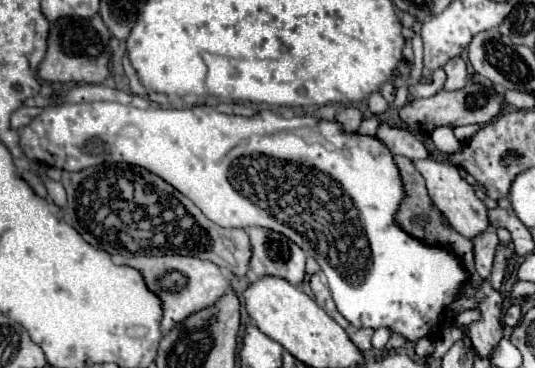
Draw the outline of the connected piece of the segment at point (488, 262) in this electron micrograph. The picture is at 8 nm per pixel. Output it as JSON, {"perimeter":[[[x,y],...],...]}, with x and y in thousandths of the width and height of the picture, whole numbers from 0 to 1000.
{"perimeter":[[[916,620],[901,641],[886,647],[886,696],[890,696],[890,739],[897,755],[916,755],[916,739],[923,728],[923,701],[927,701],[927,668],[931,668],[931,641],[927,625]]]}

